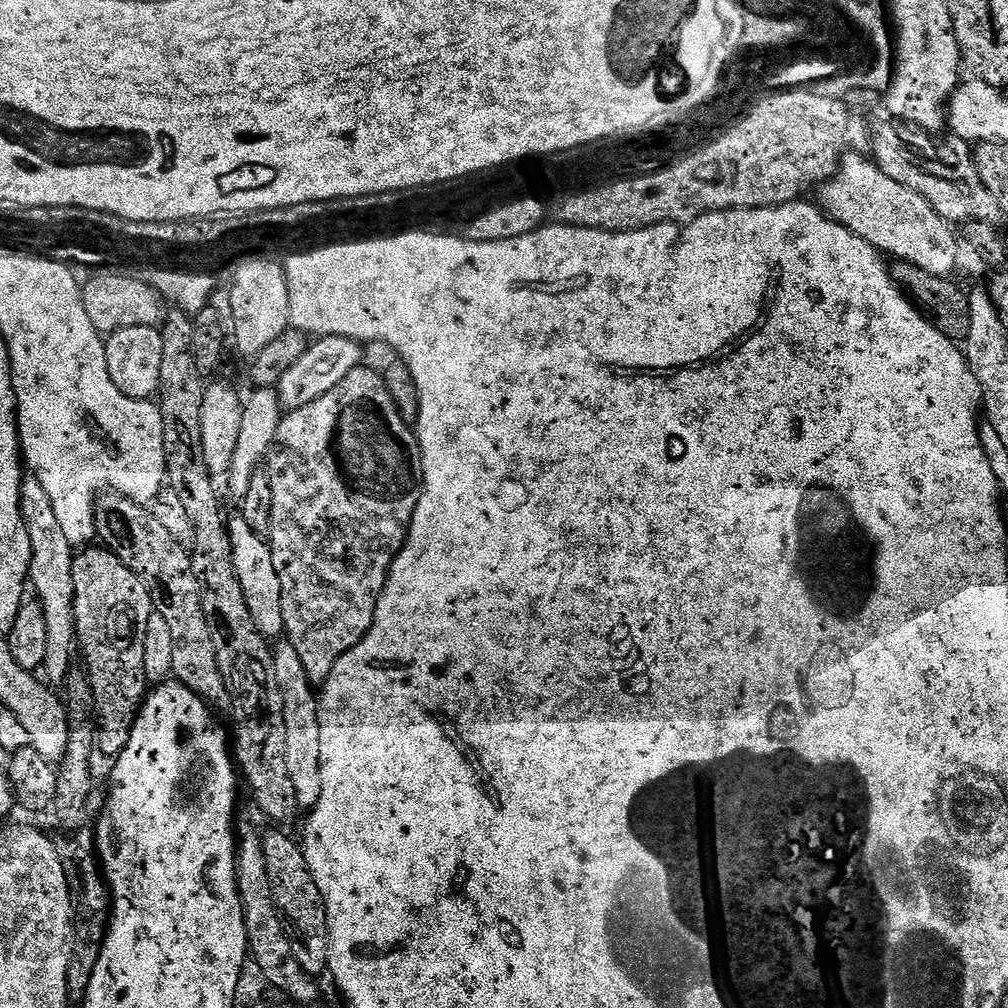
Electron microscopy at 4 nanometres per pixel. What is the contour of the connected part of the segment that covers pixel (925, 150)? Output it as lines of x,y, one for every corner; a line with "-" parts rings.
892,122
880,124
871,129
870,132
870,156
881,170
894,182
906,186
906,190
914,190
926,202
930,202
933,208
943,220
947,220
956,226
963,226
969,220
999,225
1005,219
1002,210
998,206
997,199
994,198
986,186
982,184
982,179
978,176
978,170
975,168
975,158
973,156
973,145
967,140
957,136
945,135
945,140
940,140
935,144
931,135
925,134
911,126
901,127
899,132
897,125

